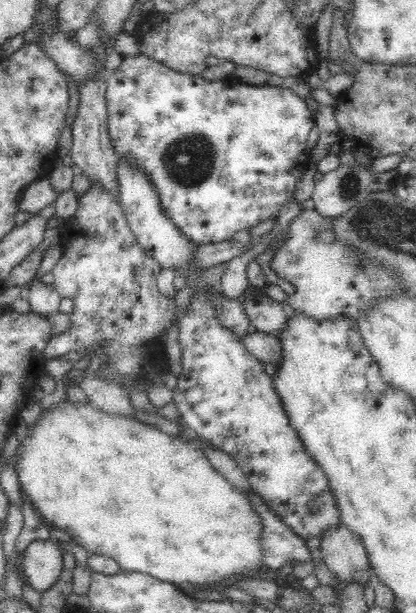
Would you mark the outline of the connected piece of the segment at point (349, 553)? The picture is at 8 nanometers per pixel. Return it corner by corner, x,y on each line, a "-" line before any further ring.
345,524
329,529
320,538
322,559
339,582
345,585
356,581
365,588
367,581
375,580
375,570
369,566
365,545

